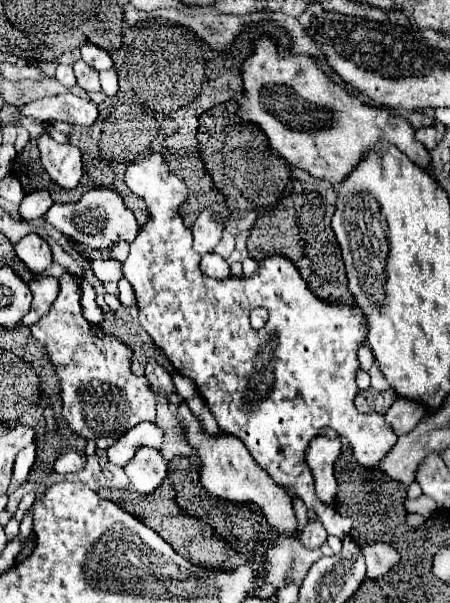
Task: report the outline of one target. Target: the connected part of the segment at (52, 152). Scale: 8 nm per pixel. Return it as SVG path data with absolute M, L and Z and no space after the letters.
M42 134L38 140L42 166L48 176L62 188L78 186L82 178L82 160L80 150L72 144L58 144L48 134Z

